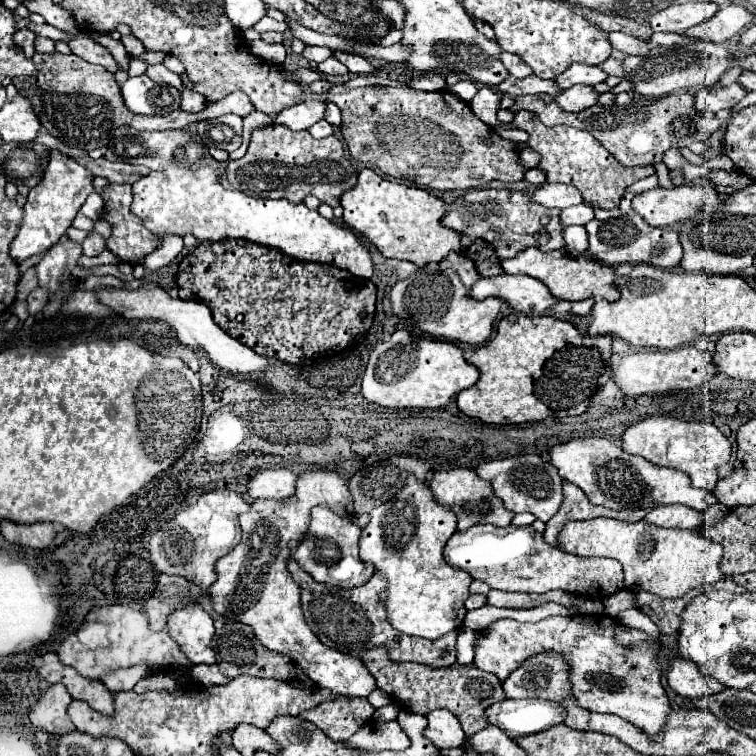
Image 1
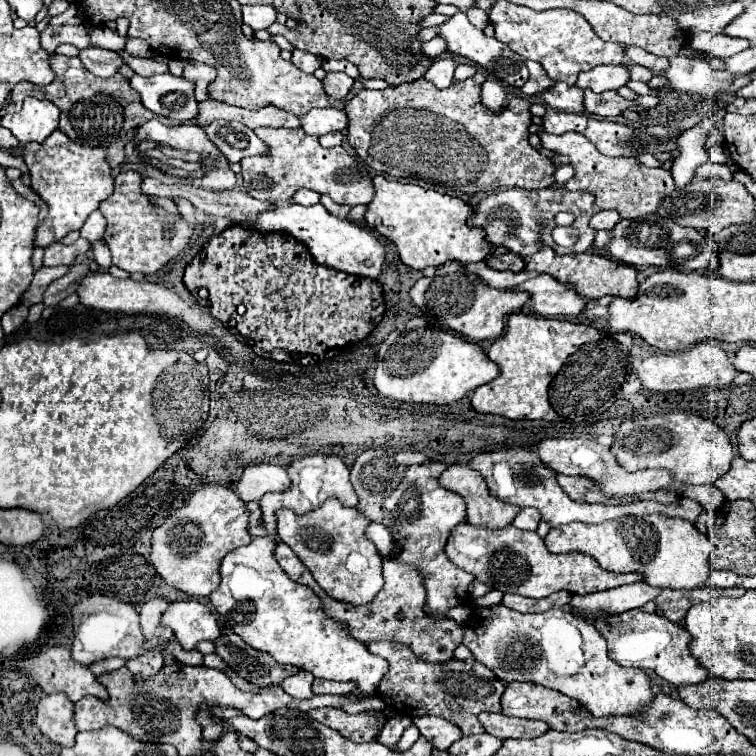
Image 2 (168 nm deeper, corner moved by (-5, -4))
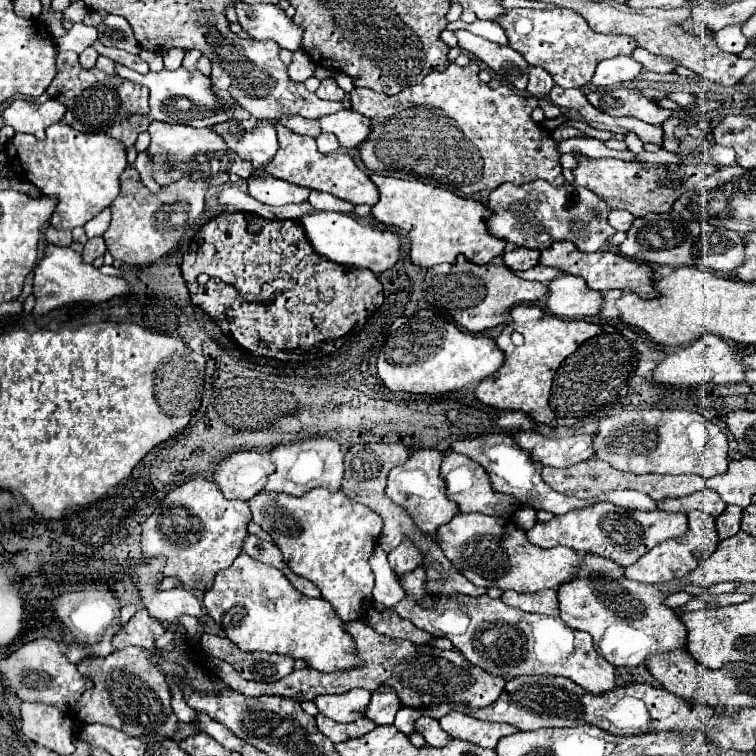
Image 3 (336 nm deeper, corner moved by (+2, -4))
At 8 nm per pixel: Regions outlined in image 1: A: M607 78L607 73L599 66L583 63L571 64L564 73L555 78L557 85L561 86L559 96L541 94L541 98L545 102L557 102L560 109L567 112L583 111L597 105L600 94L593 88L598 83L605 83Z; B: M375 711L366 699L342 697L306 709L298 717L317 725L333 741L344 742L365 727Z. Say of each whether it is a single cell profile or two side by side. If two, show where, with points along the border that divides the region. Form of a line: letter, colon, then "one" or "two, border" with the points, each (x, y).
A: two, border (593, 87), (588, 84), (578, 83), (561, 90)
B: one

